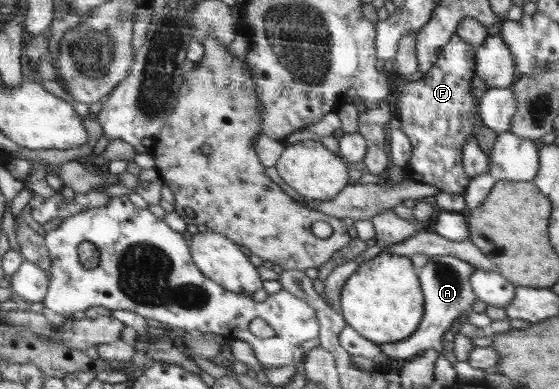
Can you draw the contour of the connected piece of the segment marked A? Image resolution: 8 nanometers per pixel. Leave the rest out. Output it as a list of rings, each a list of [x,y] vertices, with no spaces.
[[[444,255],[429,257],[428,263],[422,268],[418,275],[424,292],[424,318],[412,336],[404,338],[403,341],[381,344],[380,352],[389,361],[396,360],[401,363],[403,359],[410,360],[425,350],[434,349],[437,353],[444,354],[449,362],[454,363],[458,361],[454,352],[445,350],[441,340],[443,336],[450,336],[463,318],[473,312],[472,304],[476,302],[477,296],[470,284],[470,274],[474,267],[455,256]]]

